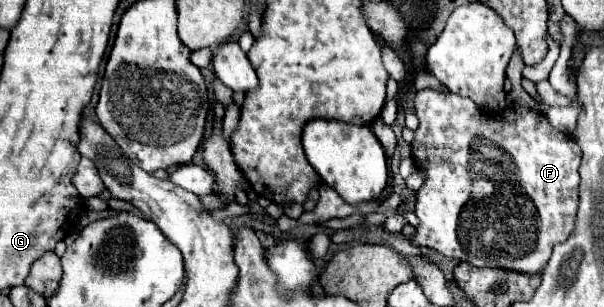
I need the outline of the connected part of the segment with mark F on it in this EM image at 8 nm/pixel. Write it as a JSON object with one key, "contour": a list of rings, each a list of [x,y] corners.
{"contour":[[[432,88],[418,92],[414,106],[420,126],[414,132],[412,158],[424,172],[424,184],[416,192],[416,216],[420,224],[414,236],[406,240],[478,268],[538,274],[546,266],[546,260],[550,260],[554,244],[566,240],[574,228],[580,180],[578,144],[568,134],[556,130],[546,114],[530,108],[506,108],[490,116],[470,98]]]}

